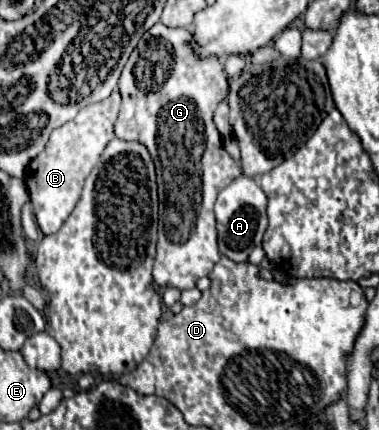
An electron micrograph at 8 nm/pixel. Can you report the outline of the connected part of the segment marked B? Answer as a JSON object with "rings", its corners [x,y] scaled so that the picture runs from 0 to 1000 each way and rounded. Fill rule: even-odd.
{"rings":[[[301,212],[285,230],[232,244],[206,267],[132,309],[132,323],[106,360],[84,370],[69,398],[69,435],[90,472],[90,500],[116,547],[148,542],[201,481],[222,421],[259,379],[274,342],[301,323],[301,281],[317,253],[317,216]]]}

